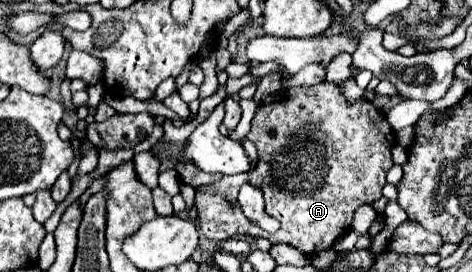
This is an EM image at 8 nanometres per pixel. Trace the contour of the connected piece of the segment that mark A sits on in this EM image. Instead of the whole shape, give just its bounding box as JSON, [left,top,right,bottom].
[196,82,396,254]

